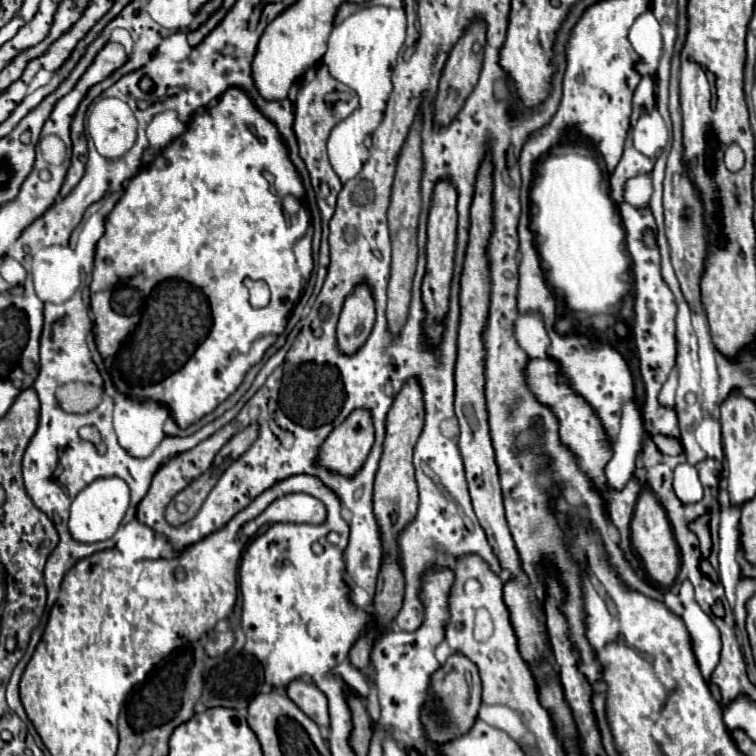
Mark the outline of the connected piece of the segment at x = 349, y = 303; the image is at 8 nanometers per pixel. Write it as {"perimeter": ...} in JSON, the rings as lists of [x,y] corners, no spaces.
{"perimeter":[[[366,284],[356,286],[356,290],[346,298],[336,338],[342,354],[354,354],[368,340],[374,326],[374,300]]]}

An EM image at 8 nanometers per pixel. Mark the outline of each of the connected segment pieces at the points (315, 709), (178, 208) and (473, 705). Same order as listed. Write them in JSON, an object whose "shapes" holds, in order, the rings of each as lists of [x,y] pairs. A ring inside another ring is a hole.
{"shapes":[[[[292,680],[286,688],[290,700],[302,708],[318,726],[328,726],[328,700],[326,694],[310,682],[304,680]]],[[[228,88],[220,96],[216,106],[212,106],[200,114],[194,114],[190,118],[188,130],[182,136],[178,136],[174,142],[170,142],[166,148],[162,148],[154,156],[154,160],[150,164],[146,164],[130,180],[122,198],[116,202],[114,210],[106,218],[106,232],[98,240],[98,246],[96,246],[96,262],[94,262],[92,284],[90,284],[92,314],[94,314],[94,324],[96,324],[94,326],[96,348],[104,358],[104,366],[106,366],[108,374],[112,376],[114,384],[118,386],[118,390],[122,394],[132,396],[136,400],[156,400],[156,402],[166,404],[170,408],[170,414],[178,422],[178,426],[186,428],[186,426],[194,424],[196,420],[200,420],[204,414],[212,412],[220,402],[224,402],[240,386],[244,374],[248,372],[248,366],[254,366],[264,356],[264,352],[276,342],[276,338],[284,332],[288,318],[290,318],[290,312],[298,304],[298,298],[300,298],[304,286],[308,284],[308,278],[310,278],[312,268],[314,268],[310,212],[306,208],[302,208],[296,218],[286,218],[282,212],[282,198],[286,194],[292,194],[296,198],[304,198],[302,178],[300,178],[298,170],[294,168],[294,164],[286,152],[286,144],[282,144],[282,136],[278,136],[278,128],[274,128],[274,124],[270,124],[270,120],[266,120],[266,116],[262,116],[262,112],[258,112],[258,108],[254,108],[254,102],[250,100],[250,96],[246,96],[246,92],[242,92],[242,88]],[[264,172],[272,174],[274,182],[270,182],[264,176]],[[166,276],[182,280],[184,298],[170,296],[168,298],[168,312],[166,312],[166,316],[162,316],[162,310],[156,310],[158,302],[152,300],[152,296],[154,296],[154,284],[160,284],[158,280],[164,282]],[[246,278],[264,280],[268,284],[268,288],[272,292],[268,306],[264,306],[264,308],[250,306],[250,300],[248,300],[250,294],[248,294],[248,288],[244,286]]],[[[452,654],[444,666],[440,666],[432,674],[430,682],[430,700],[422,708],[420,720],[424,724],[424,730],[434,746],[440,746],[444,742],[450,742],[462,734],[466,734],[476,718],[480,708],[480,676],[478,668],[462,654]]]]}

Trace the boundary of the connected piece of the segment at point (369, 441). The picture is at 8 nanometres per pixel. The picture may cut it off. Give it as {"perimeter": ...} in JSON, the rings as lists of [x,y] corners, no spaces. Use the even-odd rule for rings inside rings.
{"perimeter":[[[354,410],[320,446],[318,466],[346,478],[356,476],[374,444],[374,426],[370,412]]]}

